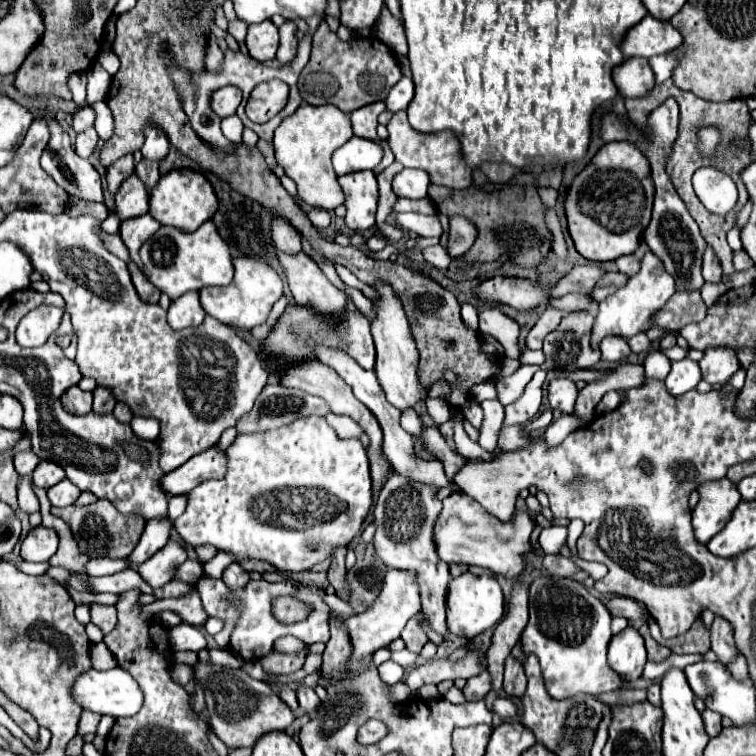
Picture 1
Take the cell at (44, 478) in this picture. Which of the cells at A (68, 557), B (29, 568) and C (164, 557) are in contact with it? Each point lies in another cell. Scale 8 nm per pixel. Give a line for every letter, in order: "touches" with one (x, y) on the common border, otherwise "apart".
A: touches (39, 486)
B: apart
C: apart

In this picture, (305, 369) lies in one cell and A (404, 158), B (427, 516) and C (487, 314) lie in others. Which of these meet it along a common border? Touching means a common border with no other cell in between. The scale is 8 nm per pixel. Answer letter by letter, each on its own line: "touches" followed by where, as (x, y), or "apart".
A: apart
B: touches (382, 485)
C: apart

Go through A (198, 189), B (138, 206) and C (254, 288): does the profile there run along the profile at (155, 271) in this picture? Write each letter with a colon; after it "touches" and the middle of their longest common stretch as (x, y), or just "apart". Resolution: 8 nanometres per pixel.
A: touches (183, 230)
B: apart
C: touches (224, 285)

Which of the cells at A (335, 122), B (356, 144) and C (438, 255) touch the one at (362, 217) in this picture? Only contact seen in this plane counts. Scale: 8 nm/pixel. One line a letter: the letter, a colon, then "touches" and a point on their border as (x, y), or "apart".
A: touches (341, 189)
B: touches (356, 171)
C: apart

